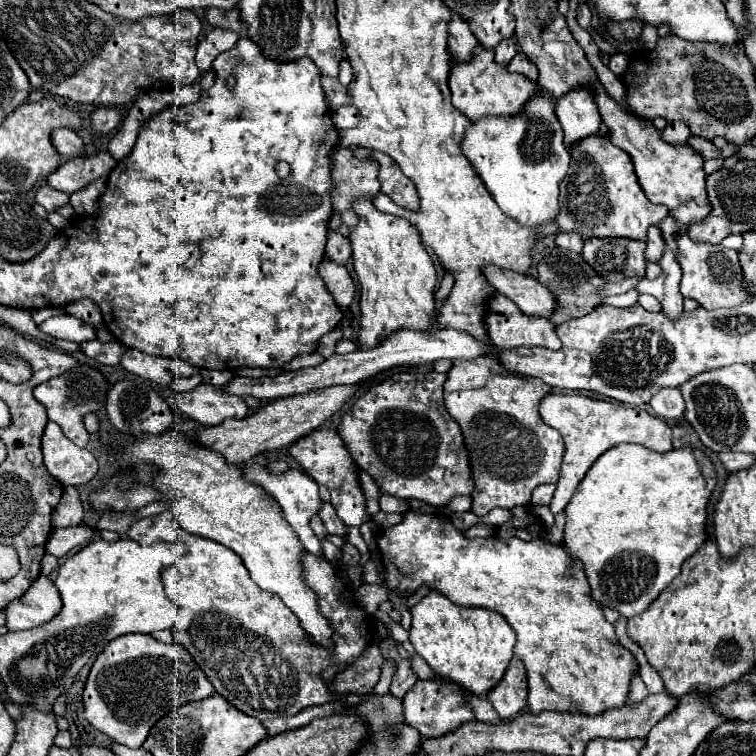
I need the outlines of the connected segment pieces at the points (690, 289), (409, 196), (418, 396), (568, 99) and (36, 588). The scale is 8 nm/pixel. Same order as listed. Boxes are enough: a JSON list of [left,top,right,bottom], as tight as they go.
[[679,235,753,311],[371,151,419,213],[337,371,473,507],[555,87,601,145],[7,575,61,631]]

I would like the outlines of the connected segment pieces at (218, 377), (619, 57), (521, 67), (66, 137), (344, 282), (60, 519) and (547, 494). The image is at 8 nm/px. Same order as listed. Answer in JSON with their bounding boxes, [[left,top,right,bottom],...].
[[201,371,233,387],[609,53,629,77],[507,53,537,81],[51,127,85,157],[319,261,355,309],[51,487,83,527],[531,485,555,505]]

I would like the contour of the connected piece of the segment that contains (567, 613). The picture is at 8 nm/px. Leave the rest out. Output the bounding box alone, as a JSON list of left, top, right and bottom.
[377,511,639,717]

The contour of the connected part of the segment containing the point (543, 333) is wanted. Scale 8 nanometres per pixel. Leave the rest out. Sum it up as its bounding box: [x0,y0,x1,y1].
[483,293,561,349]

